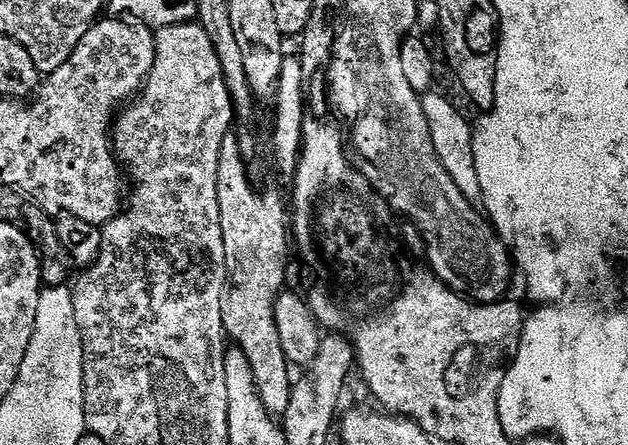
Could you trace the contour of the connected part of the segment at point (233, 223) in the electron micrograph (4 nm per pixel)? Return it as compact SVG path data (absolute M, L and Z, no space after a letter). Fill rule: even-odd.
M227 136L222 141L222 151L220 152L220 160L218 161L218 199L220 200L220 228L222 229L222 235L224 236L224 252L228 259L228 274L230 270L230 279L225 279L224 285L220 290L220 297L218 303L220 304L220 316L222 321L220 323L221 329L227 330L230 333L230 338L235 347L242 351L242 355L245 356L248 364L251 368L251 374L254 377L254 384L258 389L258 396L262 401L264 408L271 416L285 415L288 408L288 400L290 399L290 392L292 389L292 377L290 378L291 367L288 365L284 352L281 350L281 344L279 344L279 338L277 336L277 328L274 323L274 315L272 313L272 307L275 304L275 299L278 298L280 291L283 289L282 281L286 278L286 238L288 242L288 206L282 203L282 198L276 191L270 190L267 194L257 194L254 191L254 186L250 183L250 178L246 175L246 166L244 163L244 155L242 153L242 147L238 145L237 141L233 137Z

